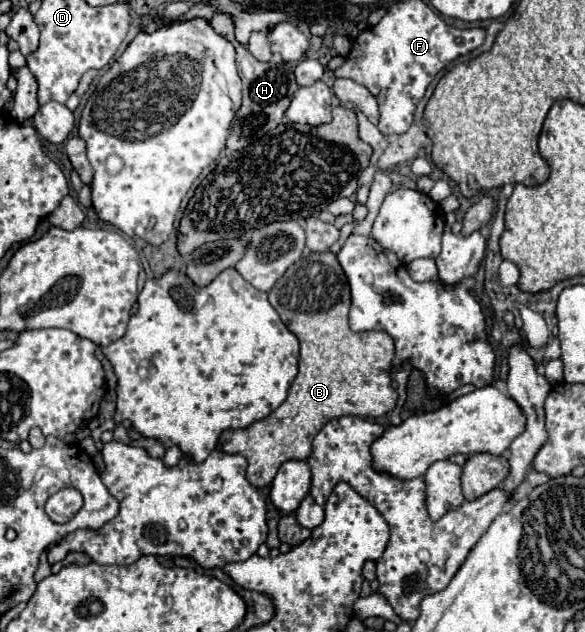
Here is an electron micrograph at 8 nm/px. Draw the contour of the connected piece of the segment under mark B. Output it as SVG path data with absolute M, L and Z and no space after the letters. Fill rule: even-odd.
M308 254L298 260L274 284L268 296L284 324L300 340L298 376L290 386L286 402L268 420L258 420L244 430L226 430L220 436L220 446L226 454L246 456L246 478L256 488L268 486L282 462L306 460L312 452L314 436L332 418L380 418L392 412L398 400L392 388L394 338L386 332L360 334L348 328L350 288L336 254ZM376 366L380 366L380 374Z

